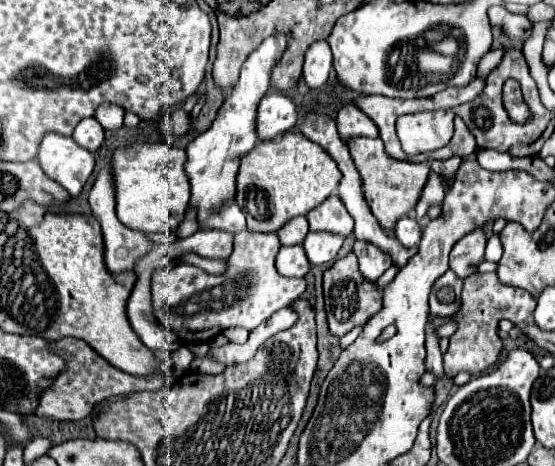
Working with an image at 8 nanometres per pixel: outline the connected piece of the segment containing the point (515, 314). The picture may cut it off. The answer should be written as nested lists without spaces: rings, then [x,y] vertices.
[[[472,274],[470,278],[464,278],[464,290],[460,300],[460,310],[452,314],[450,318],[432,318],[436,328],[444,326],[448,322],[456,322],[458,328],[450,336],[450,346],[446,350],[444,358],[444,372],[448,378],[456,376],[458,372],[468,372],[472,376],[478,376],[486,372],[494,362],[500,360],[502,342],[496,334],[498,320],[508,318],[514,324],[524,324],[532,318],[532,310],[536,308],[536,300],[526,290],[514,290],[512,286],[504,286],[498,282],[494,274]]]

